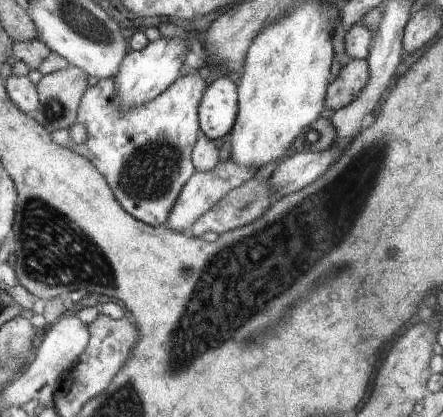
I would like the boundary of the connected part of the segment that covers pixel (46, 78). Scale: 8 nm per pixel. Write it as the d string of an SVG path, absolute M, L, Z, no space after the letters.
M70 66L42 76L37 83L39 105L33 117L48 132L69 129L77 122L86 88L88 80L80 67Z

